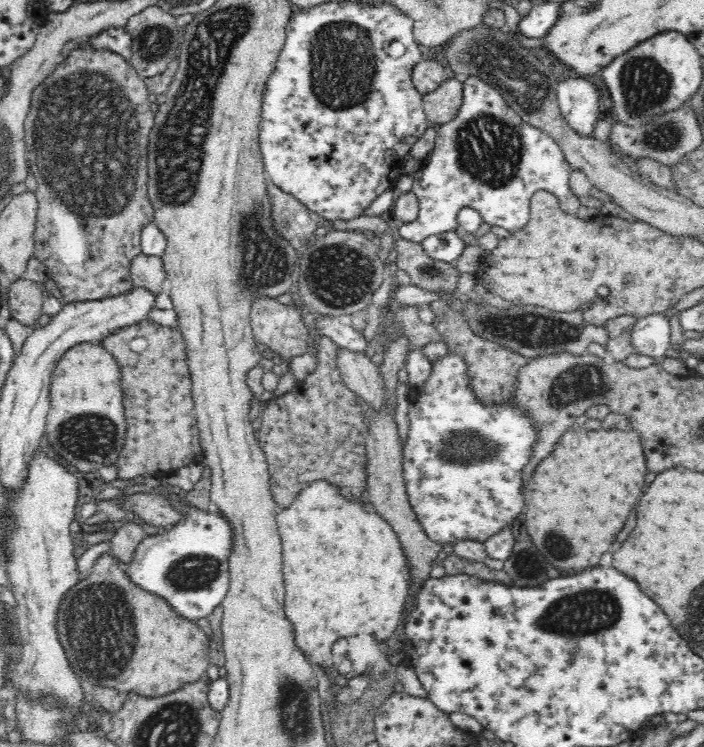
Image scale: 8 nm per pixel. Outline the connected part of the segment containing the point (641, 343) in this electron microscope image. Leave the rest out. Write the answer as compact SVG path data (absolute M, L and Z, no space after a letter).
M663 312L640 317L632 326L630 335L638 354L656 361L669 354L670 319Z

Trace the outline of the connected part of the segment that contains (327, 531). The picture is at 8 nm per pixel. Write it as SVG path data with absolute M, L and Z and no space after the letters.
M318 479L310 482L299 494L296 499L284 508L277 509L275 521L281 538L282 547L282 564L285 580L285 611L286 616L295 628L295 638L298 647L305 652L308 660L316 666L318 662L324 664L321 666L326 673L334 671L337 660L332 655L332 646L340 640L340 638L354 637L359 634L368 634L375 637L378 642L385 642L394 636L399 628L399 623L404 619L403 615L406 611L406 600L410 599L410 590L412 590L413 572L410 569L408 557L406 557L405 548L402 547L402 541L398 537L398 533L392 528L390 521L386 522L382 515L378 514L372 504L366 506L362 502L356 500L346 500L342 496L341 486L334 484L334 481L328 479Z

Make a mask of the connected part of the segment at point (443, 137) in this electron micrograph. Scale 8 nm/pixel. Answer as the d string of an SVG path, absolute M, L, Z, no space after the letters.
M476 77L463 78L464 104L450 122L435 125L434 149L420 163L420 168L412 176L412 191L418 197L418 218L408 224L395 224L397 237L419 243L427 236L458 231L457 216L464 207L477 210L486 223L500 226L508 232L522 229L529 221L529 200L536 191L552 193L560 203L560 208L569 215L576 215L580 208L580 198L570 188L570 166L564 151L558 143L542 130L524 122L503 98L500 92Z

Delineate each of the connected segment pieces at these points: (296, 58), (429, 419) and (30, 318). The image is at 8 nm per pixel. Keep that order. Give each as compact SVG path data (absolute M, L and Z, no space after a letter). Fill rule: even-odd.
M327 3L294 13L288 25L285 44L281 55L278 56L276 70L268 79L263 94L259 133L265 173L275 187L295 198L308 211L318 215L329 224L334 220L344 220L344 222L354 220L360 214L364 214L366 208L370 208L370 204L380 194L393 189L402 175L402 168L409 160L414 144L420 140L428 128L428 119L423 107L423 95L414 88L411 81L412 69L423 59L418 49L419 44L413 34L412 20L388 4Z
M447 356L433 365L430 380L428 380L427 390L422 391L421 384L415 385L415 394L410 398L410 408L408 417L410 419L408 436L406 443L402 448L403 457L403 478L409 497L410 504L422 525L422 528L428 536L440 544L452 544L456 539L474 539L480 542L486 542L498 532L504 525L512 526L512 522L522 512L524 508L524 497L522 494L521 468L526 464L527 453L530 452L531 444L534 442L535 436L538 435L534 431L534 425L531 420L522 416L522 413L516 411L513 404L506 402L498 404L497 407L486 407L475 400L474 395L467 384L467 367L466 362L459 356Z
M24 276L12 278L5 293L11 318L20 321L29 329L36 327L43 303L42 285Z

